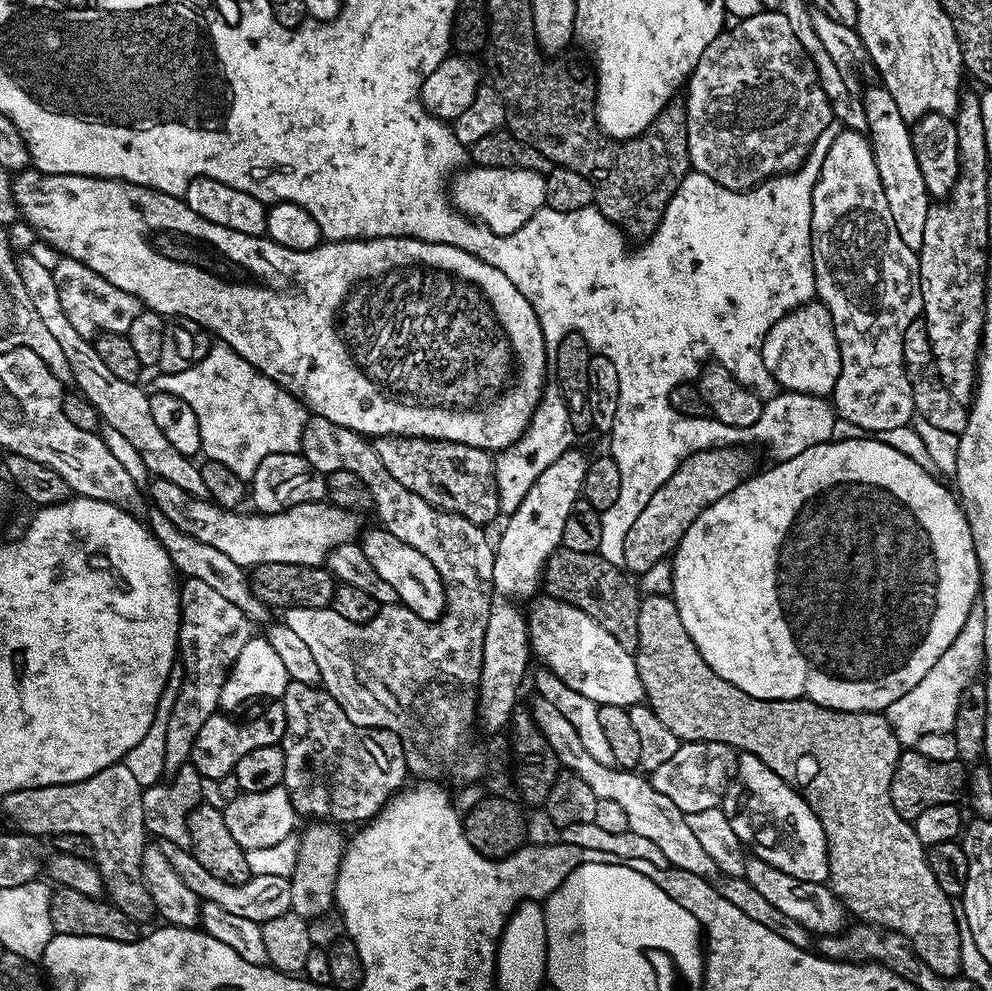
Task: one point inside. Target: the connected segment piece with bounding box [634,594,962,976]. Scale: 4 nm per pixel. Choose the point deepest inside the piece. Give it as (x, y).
(841, 763)

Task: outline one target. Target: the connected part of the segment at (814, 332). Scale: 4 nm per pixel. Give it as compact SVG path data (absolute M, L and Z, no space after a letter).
M813 298L778 318L762 338L762 362L781 389L802 396L831 397L842 370L842 358L827 306Z

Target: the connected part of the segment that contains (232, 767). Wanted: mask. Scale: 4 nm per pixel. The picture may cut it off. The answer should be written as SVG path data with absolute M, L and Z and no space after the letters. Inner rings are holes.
M272 702L268 709L257 720L248 720L239 724L231 720L231 715L217 714L211 716L198 730L198 738L194 738L194 746L190 763L198 770L201 778L226 778L233 775L238 766L238 758L247 754L249 750L258 750L258 746L274 746L280 744L286 730L286 710L283 703ZM224 715L224 716L223 716Z

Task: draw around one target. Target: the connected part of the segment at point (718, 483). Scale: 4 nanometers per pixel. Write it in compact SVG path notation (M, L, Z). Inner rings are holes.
M729 446L698 450L686 457L675 468L674 474L670 474L670 478L666 478L666 482L658 490L654 490L654 498L650 498L646 502L646 510L642 510L642 514L638 514L638 519L634 521L634 526L630 526L630 534L626 534L623 567L629 573L635 574L635 572L650 571L659 560L667 561L675 553L686 530L690 530L694 518L698 518L698 514L702 514L702 510L706 510L706 506L718 502L718 498L722 498L730 490L734 490L739 486L741 480L748 479L753 473L752 456L748 452L751 451L744 446Z

